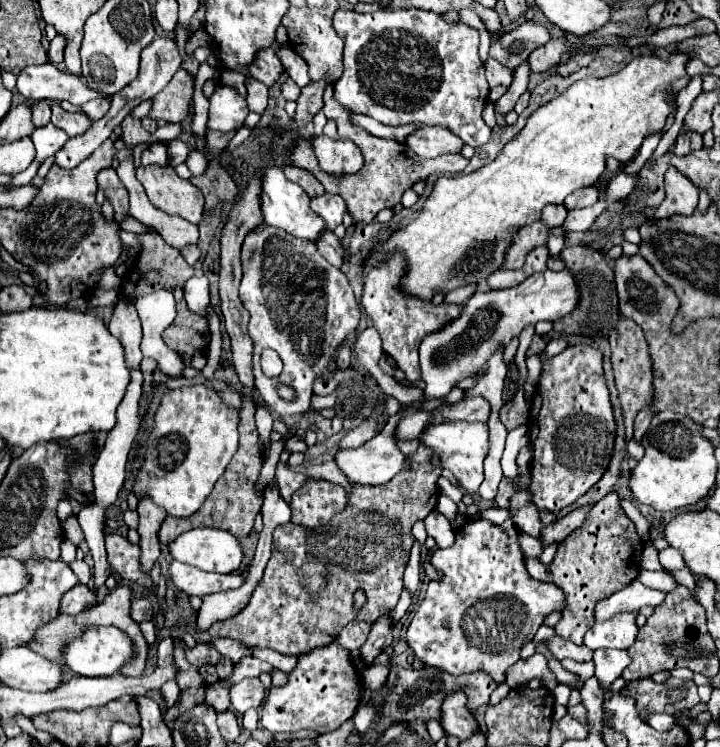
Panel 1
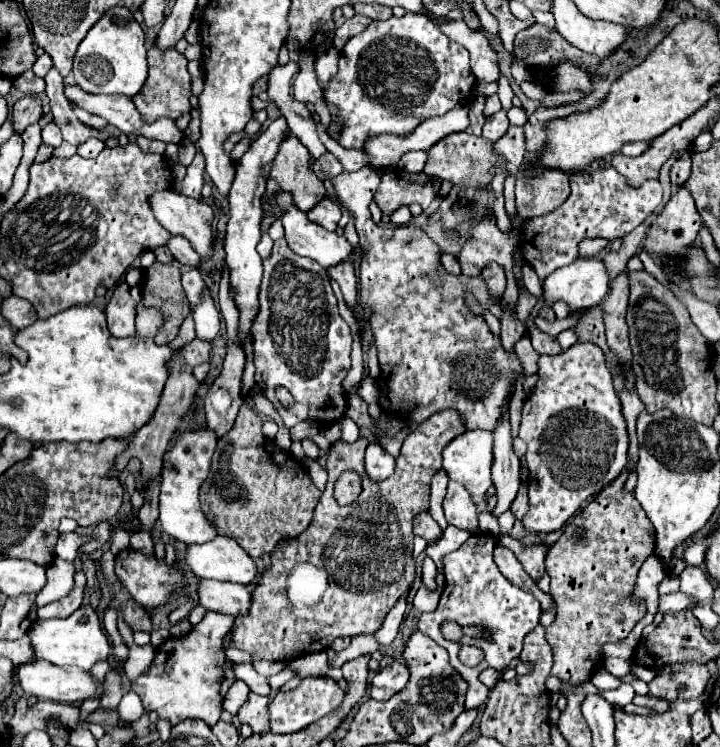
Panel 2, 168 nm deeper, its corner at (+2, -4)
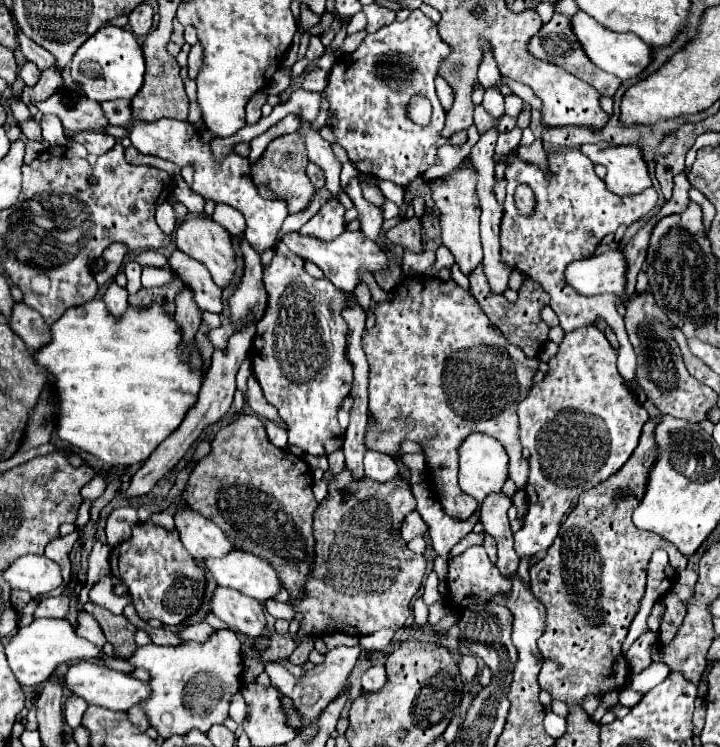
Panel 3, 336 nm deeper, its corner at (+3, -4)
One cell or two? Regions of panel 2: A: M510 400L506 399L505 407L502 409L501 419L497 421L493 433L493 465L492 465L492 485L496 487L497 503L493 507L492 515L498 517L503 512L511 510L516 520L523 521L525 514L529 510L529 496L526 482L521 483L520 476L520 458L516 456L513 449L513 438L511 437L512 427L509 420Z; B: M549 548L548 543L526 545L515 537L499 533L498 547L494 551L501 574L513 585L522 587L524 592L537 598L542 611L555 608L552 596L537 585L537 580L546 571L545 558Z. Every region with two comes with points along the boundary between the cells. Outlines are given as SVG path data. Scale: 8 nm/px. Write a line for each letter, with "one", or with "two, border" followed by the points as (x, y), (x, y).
A: two, border (521, 483), (516, 495), (508, 506), (509, 509)
B: two, border (498, 545), (505, 546), (536, 581)

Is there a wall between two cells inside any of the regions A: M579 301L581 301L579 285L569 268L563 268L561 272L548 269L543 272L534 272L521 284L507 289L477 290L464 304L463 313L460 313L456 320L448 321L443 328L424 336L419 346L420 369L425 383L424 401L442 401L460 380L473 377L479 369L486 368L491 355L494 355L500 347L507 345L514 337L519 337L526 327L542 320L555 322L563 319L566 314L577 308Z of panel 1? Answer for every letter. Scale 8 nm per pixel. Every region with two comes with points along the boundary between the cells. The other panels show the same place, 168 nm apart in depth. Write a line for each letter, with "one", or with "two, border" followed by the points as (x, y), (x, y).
A: one

